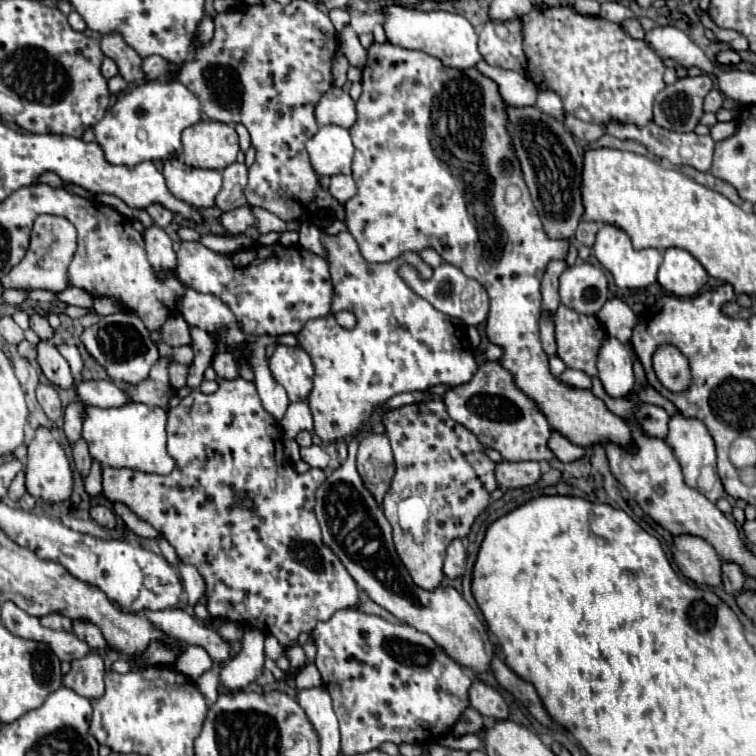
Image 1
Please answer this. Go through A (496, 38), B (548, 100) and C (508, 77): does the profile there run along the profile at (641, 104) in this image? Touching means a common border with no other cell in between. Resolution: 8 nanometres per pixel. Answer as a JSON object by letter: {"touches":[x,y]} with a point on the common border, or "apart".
{"A":{"touches":[524,52]},"B":{"touches":[552,91]},"C":{"touches":[532,80]}}

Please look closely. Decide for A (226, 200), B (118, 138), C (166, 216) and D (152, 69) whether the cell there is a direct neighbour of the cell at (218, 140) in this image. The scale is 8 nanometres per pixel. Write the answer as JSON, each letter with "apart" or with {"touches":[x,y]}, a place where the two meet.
{"A":{"touches":[227,165]},"B":{"touches":[183,131]},"C":"apart","D":"apart"}

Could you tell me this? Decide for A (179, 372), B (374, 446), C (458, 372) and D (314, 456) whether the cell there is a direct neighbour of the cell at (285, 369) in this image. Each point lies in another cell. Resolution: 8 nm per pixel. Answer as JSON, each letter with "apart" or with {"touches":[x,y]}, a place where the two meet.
{"A":"apart","B":"apart","C":{"touches":[313,369]},"D":"apart"}

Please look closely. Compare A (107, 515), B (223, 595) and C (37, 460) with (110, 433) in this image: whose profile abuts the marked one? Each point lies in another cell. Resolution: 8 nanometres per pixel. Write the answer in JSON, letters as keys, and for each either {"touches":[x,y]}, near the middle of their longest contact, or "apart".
{"A":"apart","B":{"touches":[166,451]},"C":"apart"}

